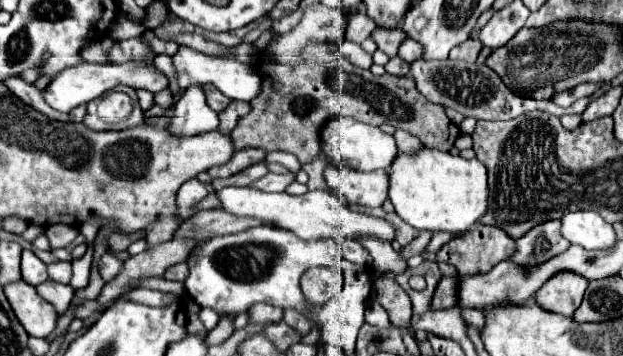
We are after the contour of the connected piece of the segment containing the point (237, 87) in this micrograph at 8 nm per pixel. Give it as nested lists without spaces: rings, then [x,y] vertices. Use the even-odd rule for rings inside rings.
[[[180,45],[178,53],[174,55],[174,69],[178,75],[178,85],[180,91],[184,91],[188,85],[194,83],[212,83],[216,85],[224,95],[228,95],[230,99],[242,99],[242,101],[252,101],[258,93],[260,93],[260,75],[254,73],[256,69],[252,65],[240,63],[236,59],[226,59],[226,57],[212,57],[212,55],[204,55],[192,47]]]

